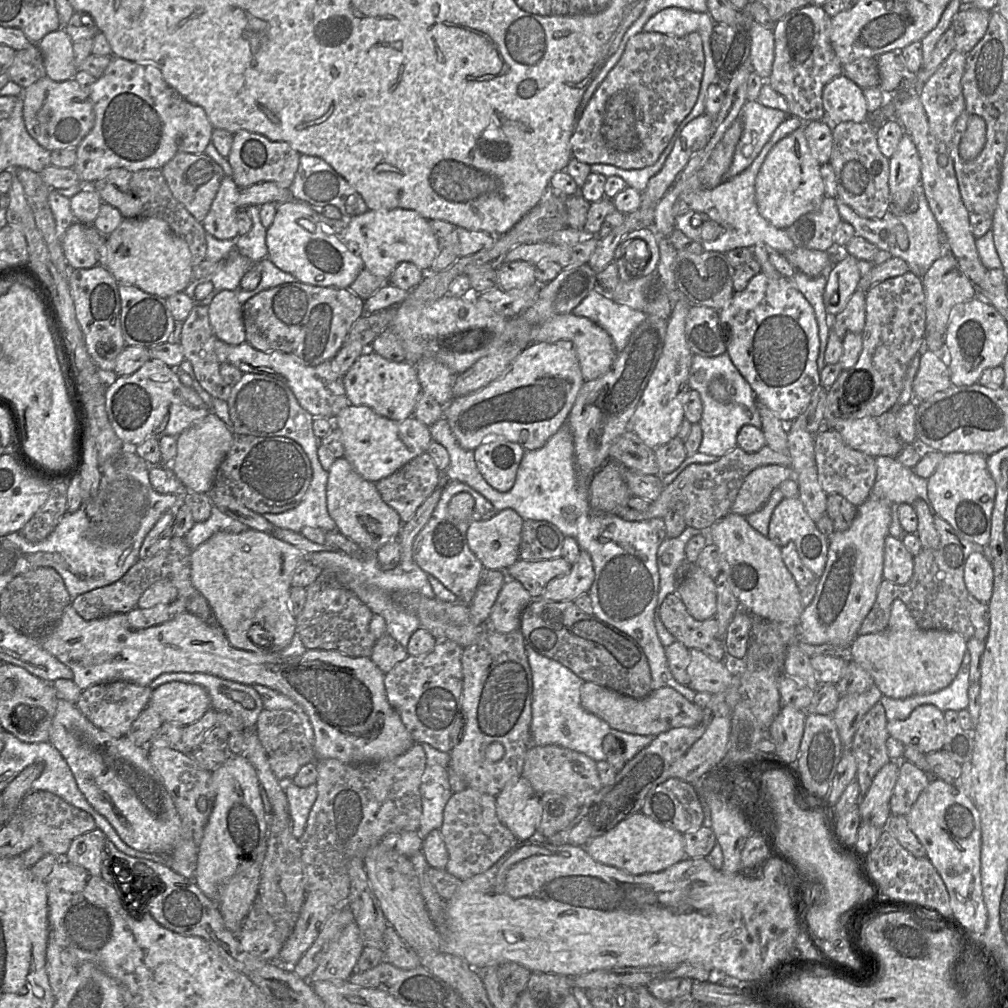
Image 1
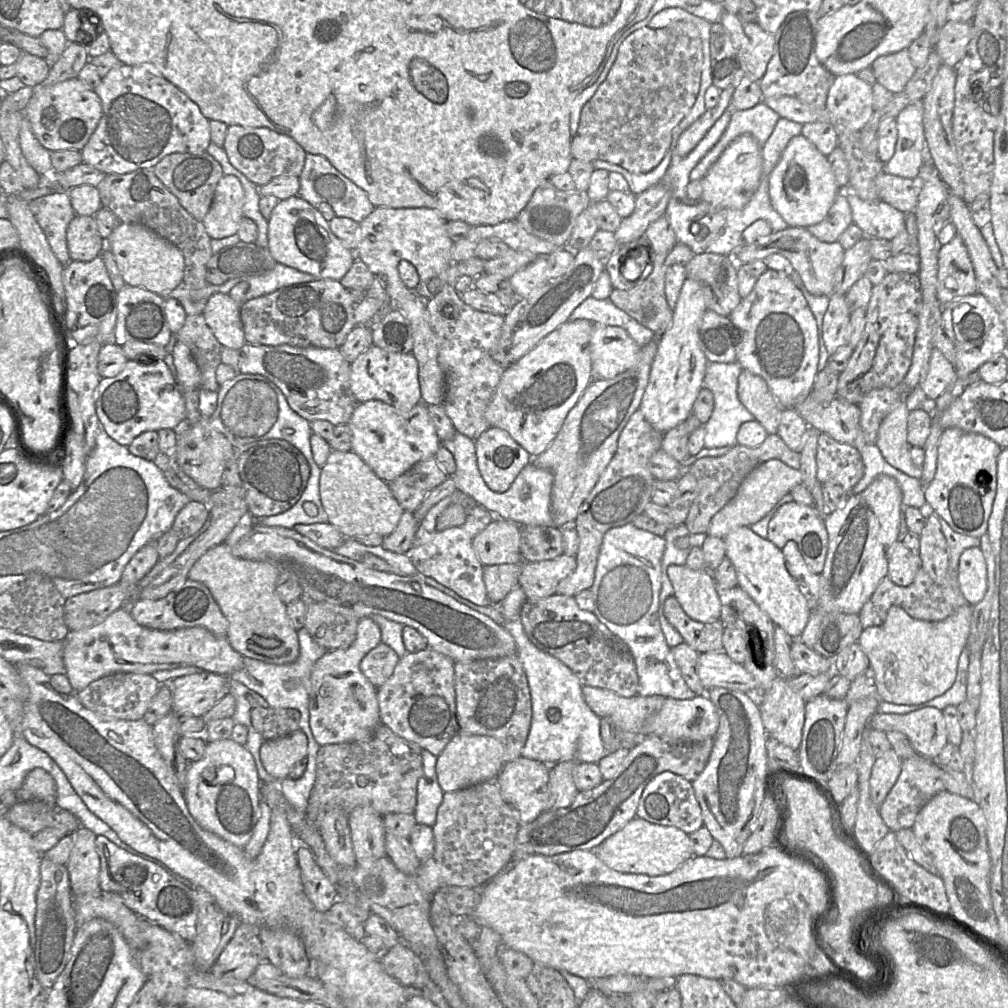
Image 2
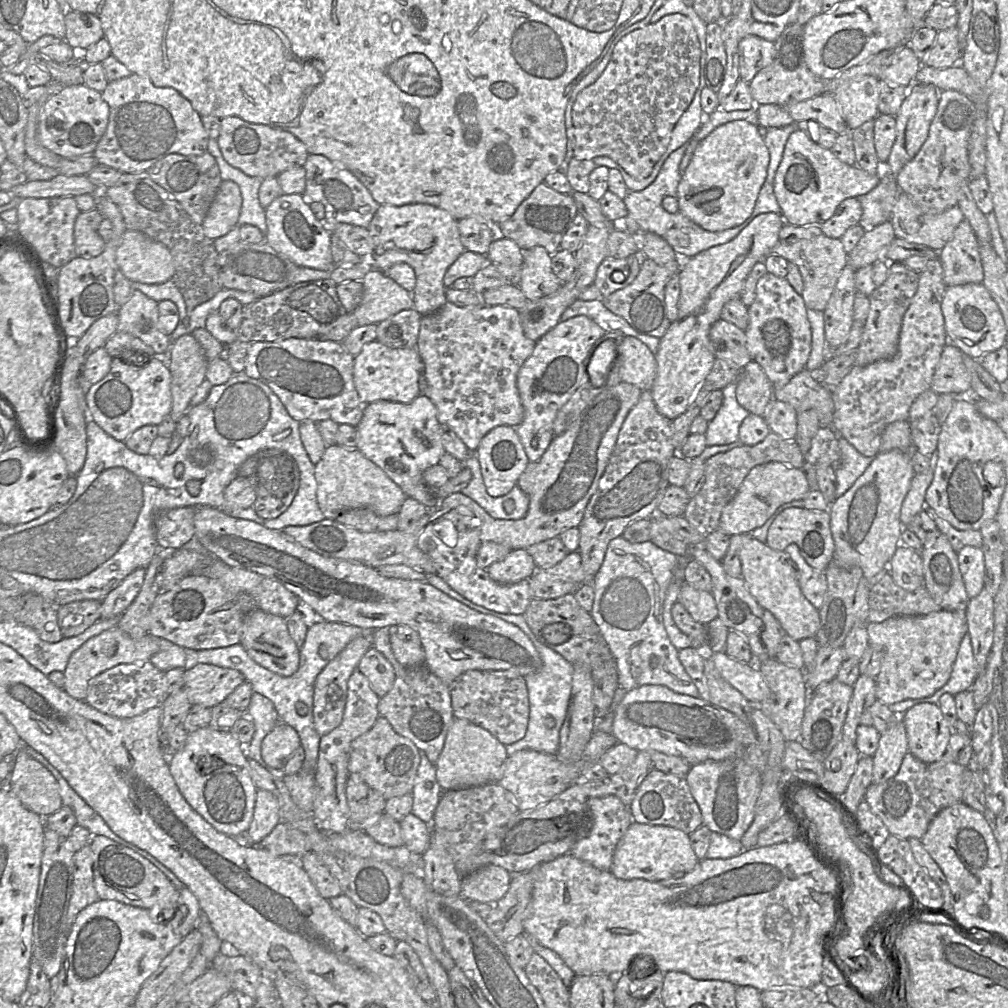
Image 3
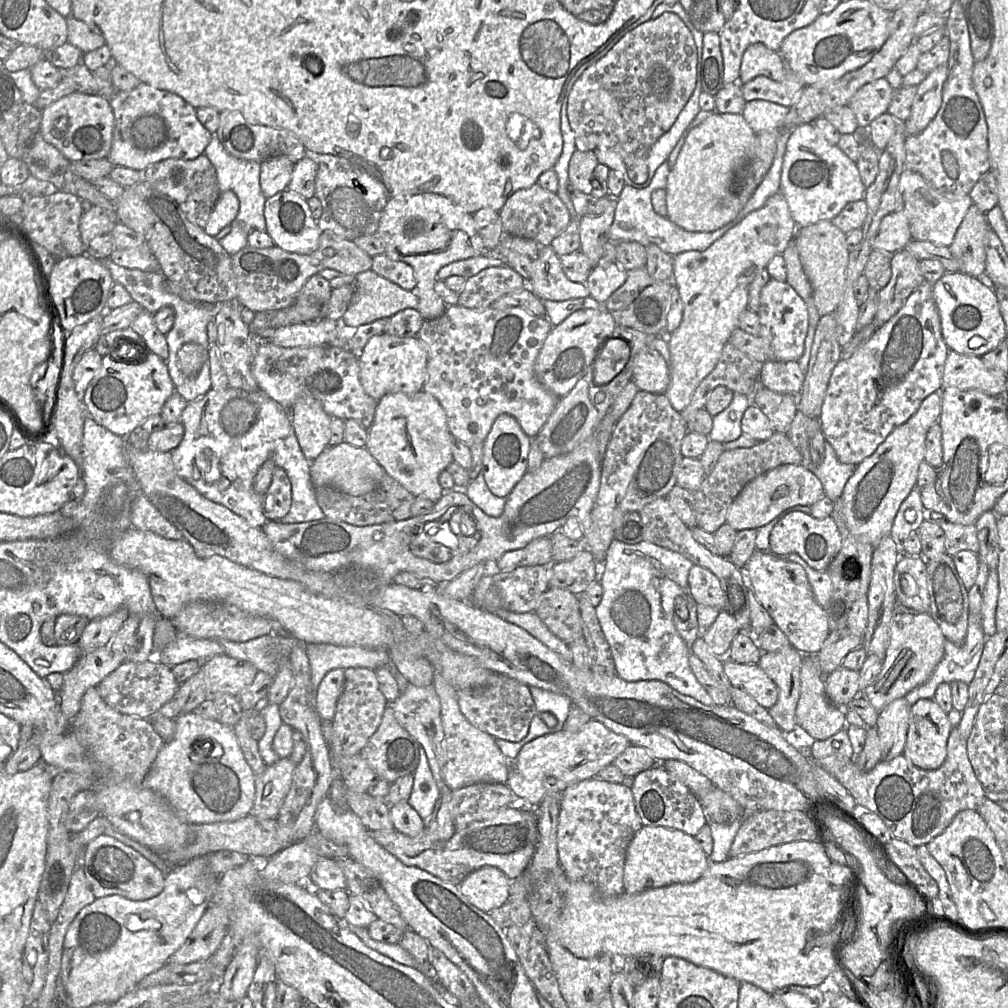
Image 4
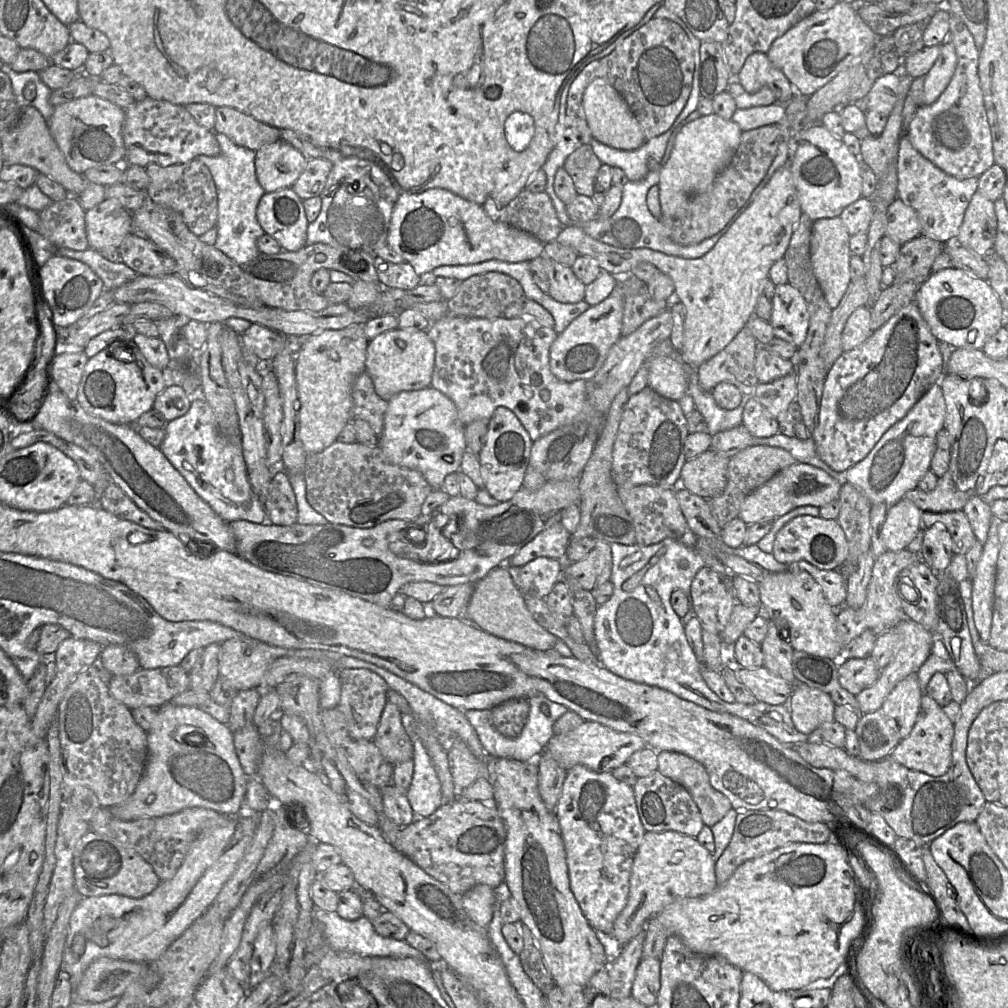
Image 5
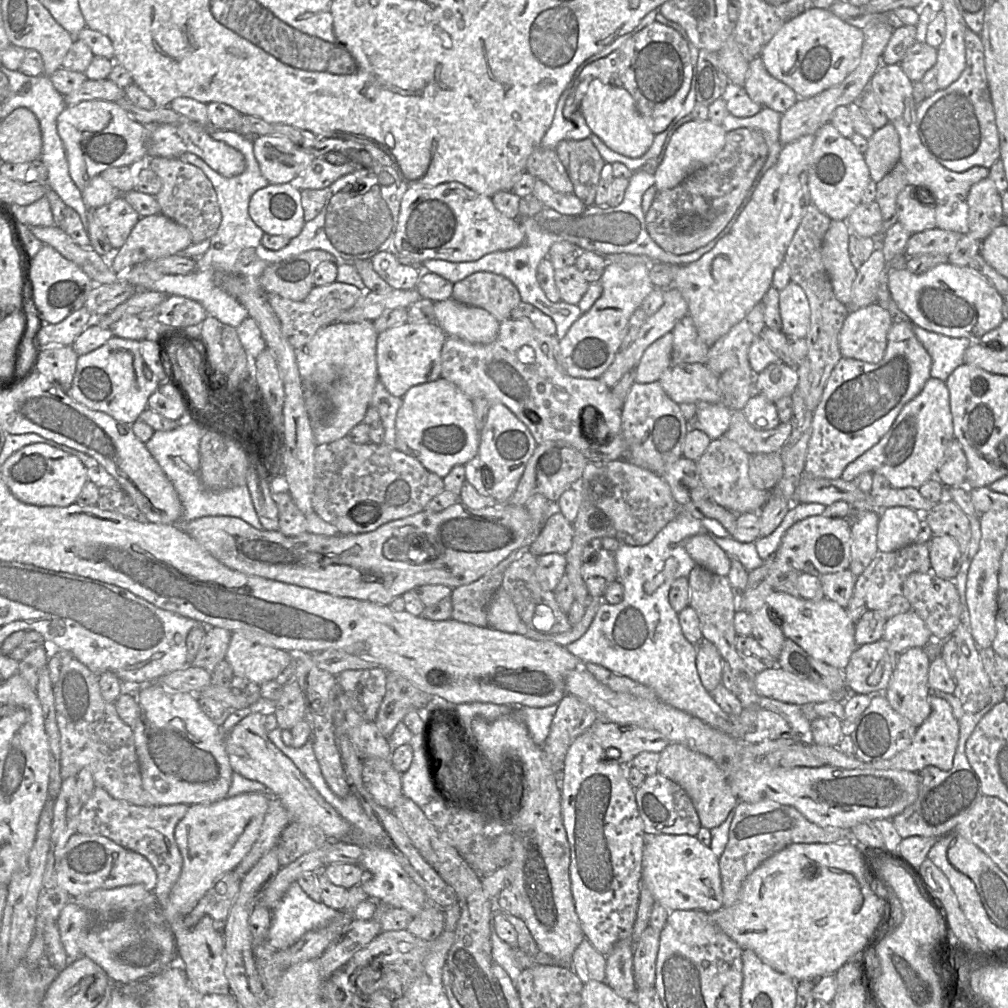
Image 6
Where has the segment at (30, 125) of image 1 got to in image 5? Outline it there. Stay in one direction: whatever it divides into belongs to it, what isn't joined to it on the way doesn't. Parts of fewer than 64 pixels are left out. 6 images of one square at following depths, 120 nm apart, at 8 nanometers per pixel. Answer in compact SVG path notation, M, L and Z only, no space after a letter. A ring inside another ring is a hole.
M90 94L55 106L48 127L69 167L76 173L84 174L89 168L97 166L127 166L122 163L125 156L122 137L124 119L125 109Z

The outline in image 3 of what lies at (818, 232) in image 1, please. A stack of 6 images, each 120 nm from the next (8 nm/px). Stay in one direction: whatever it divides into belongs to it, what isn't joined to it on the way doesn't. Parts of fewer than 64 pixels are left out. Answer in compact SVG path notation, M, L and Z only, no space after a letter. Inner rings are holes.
M847 198L837 207L831 218L820 225L823 233L840 239L851 227L858 225L862 217L862 206L857 198Z

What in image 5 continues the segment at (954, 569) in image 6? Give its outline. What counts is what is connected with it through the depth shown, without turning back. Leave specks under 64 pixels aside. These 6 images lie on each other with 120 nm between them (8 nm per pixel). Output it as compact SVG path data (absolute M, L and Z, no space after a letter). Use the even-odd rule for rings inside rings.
M944 526L925 528L920 559L935 572L946 572L952 557L953 541Z

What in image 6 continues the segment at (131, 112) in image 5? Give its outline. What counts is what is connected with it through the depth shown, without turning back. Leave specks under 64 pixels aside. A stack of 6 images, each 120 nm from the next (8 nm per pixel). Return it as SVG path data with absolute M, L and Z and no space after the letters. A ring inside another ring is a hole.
M197 123L147 124L147 158L179 158L183 153L192 153L201 158L220 175L230 178L241 174L246 167L243 154L224 142L214 140L205 126Z

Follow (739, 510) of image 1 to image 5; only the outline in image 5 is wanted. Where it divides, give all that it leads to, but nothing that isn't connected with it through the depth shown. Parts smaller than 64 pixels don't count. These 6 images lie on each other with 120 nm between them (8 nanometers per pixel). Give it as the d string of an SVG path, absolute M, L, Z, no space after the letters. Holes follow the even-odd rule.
M805 463L788 466L770 480L751 492L742 502L738 517L747 525L774 521L776 518L800 506L822 507L837 500L842 483L824 470Z

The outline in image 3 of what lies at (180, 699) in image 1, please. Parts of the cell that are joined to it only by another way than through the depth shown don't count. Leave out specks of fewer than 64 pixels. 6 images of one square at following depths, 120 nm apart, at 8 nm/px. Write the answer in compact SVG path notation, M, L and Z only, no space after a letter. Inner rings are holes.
M199 663L184 672L184 685L192 706L213 708L245 682L237 670Z

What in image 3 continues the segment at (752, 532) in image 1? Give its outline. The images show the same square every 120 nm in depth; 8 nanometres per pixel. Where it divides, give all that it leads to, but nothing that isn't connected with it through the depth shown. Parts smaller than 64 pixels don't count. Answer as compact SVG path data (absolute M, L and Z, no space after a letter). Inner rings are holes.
M750 533L743 534L739 552L742 578L757 603L768 610L781 624L787 635L796 641L815 637L820 627L819 609L803 595L795 562L784 551L770 548L767 543L755 539Z

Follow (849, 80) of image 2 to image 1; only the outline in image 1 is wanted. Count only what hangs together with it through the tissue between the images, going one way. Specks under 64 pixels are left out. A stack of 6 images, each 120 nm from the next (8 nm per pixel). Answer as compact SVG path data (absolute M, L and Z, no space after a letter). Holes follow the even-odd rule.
M843 74L824 86L822 104L825 121L832 125L868 120L867 101L863 89Z

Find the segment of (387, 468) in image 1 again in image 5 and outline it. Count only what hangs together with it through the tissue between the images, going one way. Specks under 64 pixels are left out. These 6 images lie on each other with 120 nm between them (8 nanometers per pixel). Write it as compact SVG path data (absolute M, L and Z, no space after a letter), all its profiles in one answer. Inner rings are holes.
M432 386L413 391L402 391L388 401L383 431L378 447L394 464L419 471L433 490L441 489L445 477L460 470L463 453L467 450L465 426L460 421L454 402Z

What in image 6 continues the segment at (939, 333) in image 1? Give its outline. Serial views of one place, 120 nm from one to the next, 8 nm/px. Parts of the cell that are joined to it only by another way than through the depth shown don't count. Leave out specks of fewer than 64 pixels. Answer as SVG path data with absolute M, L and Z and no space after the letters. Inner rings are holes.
M989 177L970 188L967 197L969 233L980 242L1002 224L1004 215L1001 197Z

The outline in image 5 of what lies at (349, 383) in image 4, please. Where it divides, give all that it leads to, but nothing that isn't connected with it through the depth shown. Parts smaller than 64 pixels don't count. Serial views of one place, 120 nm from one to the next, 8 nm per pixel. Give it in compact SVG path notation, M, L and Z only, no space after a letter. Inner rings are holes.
M366 371L362 372L354 382L352 401L353 418L361 418L367 421L379 437L383 431L388 401L382 399L375 392L373 381Z

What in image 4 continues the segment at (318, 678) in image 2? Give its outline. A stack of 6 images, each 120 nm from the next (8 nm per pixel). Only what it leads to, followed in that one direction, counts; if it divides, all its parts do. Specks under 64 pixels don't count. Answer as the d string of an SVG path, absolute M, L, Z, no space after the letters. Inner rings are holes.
M345 669L330 670L321 680L314 696L314 708L322 721L332 721L345 684Z

